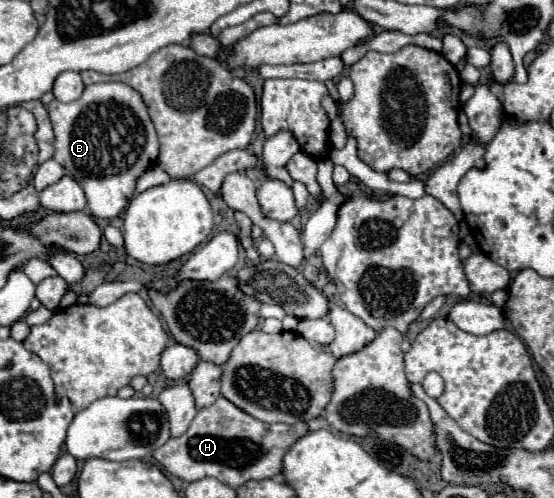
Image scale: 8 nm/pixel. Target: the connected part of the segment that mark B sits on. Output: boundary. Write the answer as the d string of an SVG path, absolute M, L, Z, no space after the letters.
M94 83L72 103L54 99L48 115L56 135L54 159L84 189L90 215L98 219L122 215L138 177L158 157L158 137L140 93L124 83Z

